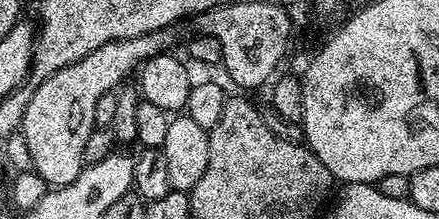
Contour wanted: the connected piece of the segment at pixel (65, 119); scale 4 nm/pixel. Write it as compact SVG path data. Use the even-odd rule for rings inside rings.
M165 29L142 37L107 43L94 49L94 53L82 57L82 61L74 65L66 65L66 69L60 69L46 81L35 84L34 90L29 94L28 104L20 122L20 131L30 151L30 158L33 162L31 170L39 173L47 181L49 188L55 189L70 185L70 181L74 181L74 177L78 177L78 173L86 166L84 162L86 137L90 137L90 133L96 127L94 109L98 106L98 97L102 97L102 93L107 91L116 91L125 82L123 79L131 71L133 74L150 56L167 52L171 48L168 46L176 39L174 32L175 30Z

